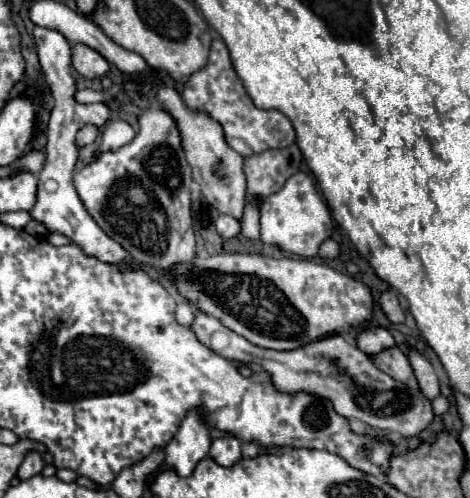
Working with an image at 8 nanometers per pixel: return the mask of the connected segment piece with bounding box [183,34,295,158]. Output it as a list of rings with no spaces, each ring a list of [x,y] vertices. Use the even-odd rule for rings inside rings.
[[[217,34],[211,42],[209,64],[205,68],[201,68],[199,72],[195,72],[185,82],[183,98],[189,108],[211,114],[211,118],[215,118],[223,126],[227,144],[233,150],[237,150],[243,158],[259,154],[269,148],[287,148],[295,142],[295,130],[293,130],[291,122],[287,120],[287,116],[283,116],[277,110],[261,110],[253,104],[253,100],[249,98],[247,90],[243,88],[241,80],[237,78],[237,74],[231,66],[231,58],[229,58],[229,50],[227,50],[225,42]]]

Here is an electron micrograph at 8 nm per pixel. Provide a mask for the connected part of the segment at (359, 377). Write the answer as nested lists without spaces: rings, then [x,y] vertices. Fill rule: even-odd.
[[[195,312],[195,324],[191,328],[197,338],[219,356],[243,364],[257,362],[271,374],[271,380],[279,390],[289,394],[305,390],[315,396],[329,398],[335,410],[349,420],[359,418],[373,428],[399,432],[401,436],[417,436],[433,420],[431,400],[427,400],[421,390],[407,388],[403,382],[397,382],[389,374],[381,372],[369,354],[347,344],[343,336],[329,336],[291,352],[279,352],[251,344],[243,336],[225,328],[219,320],[203,316],[203,312]]]

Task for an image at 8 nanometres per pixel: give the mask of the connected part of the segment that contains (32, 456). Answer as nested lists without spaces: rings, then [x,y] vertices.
[[[29,452],[23,460],[23,466],[19,466],[19,470],[17,470],[17,478],[27,480],[31,476],[37,476],[37,474],[41,474],[43,466],[45,466],[43,458],[37,452]]]

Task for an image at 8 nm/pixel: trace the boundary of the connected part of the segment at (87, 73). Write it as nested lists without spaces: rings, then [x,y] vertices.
[[[75,44],[71,56],[73,70],[83,78],[103,78],[109,70],[109,62],[93,48],[87,48],[85,44]]]

